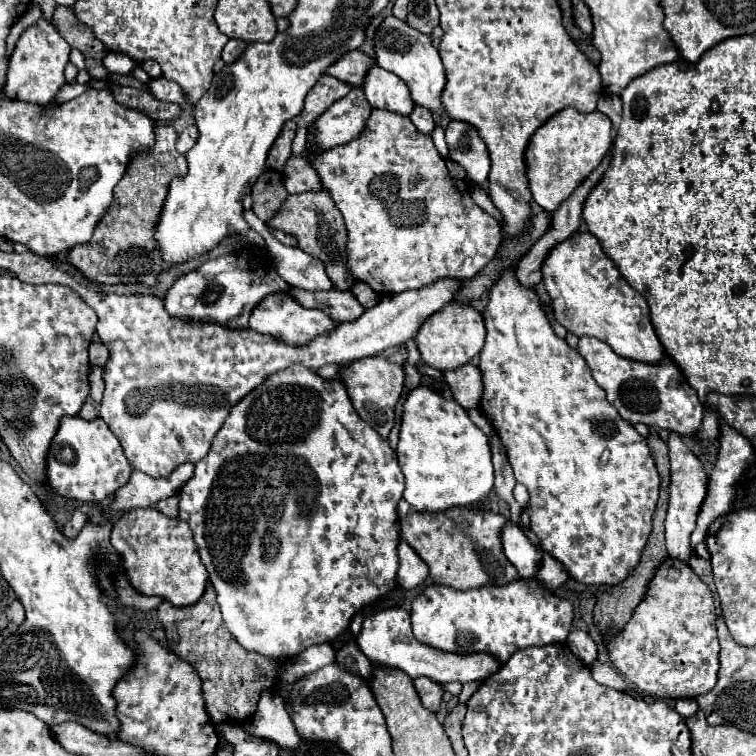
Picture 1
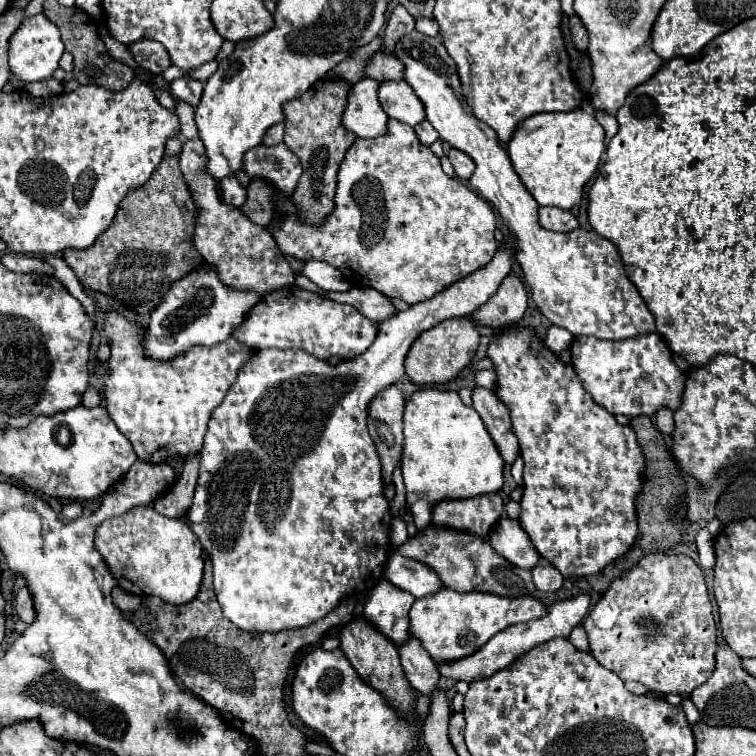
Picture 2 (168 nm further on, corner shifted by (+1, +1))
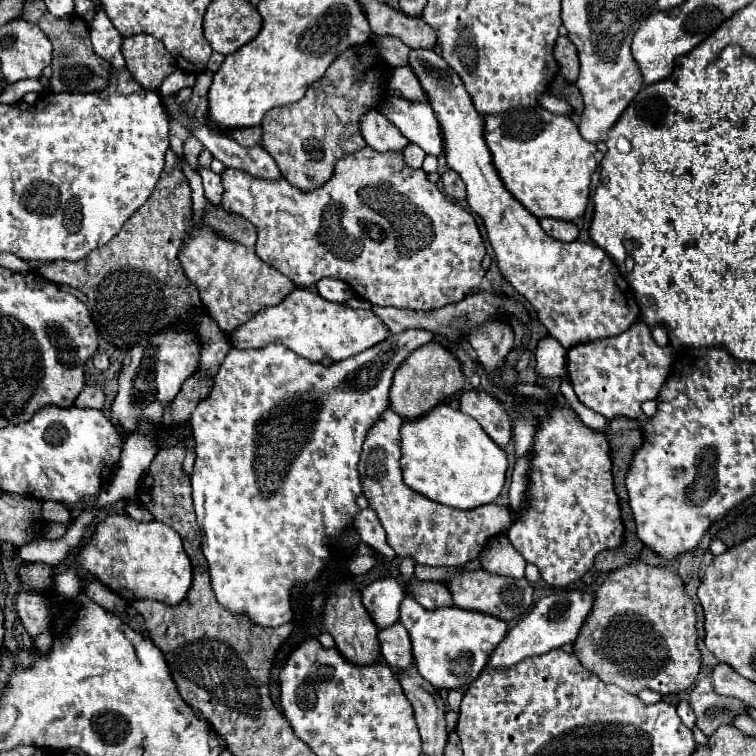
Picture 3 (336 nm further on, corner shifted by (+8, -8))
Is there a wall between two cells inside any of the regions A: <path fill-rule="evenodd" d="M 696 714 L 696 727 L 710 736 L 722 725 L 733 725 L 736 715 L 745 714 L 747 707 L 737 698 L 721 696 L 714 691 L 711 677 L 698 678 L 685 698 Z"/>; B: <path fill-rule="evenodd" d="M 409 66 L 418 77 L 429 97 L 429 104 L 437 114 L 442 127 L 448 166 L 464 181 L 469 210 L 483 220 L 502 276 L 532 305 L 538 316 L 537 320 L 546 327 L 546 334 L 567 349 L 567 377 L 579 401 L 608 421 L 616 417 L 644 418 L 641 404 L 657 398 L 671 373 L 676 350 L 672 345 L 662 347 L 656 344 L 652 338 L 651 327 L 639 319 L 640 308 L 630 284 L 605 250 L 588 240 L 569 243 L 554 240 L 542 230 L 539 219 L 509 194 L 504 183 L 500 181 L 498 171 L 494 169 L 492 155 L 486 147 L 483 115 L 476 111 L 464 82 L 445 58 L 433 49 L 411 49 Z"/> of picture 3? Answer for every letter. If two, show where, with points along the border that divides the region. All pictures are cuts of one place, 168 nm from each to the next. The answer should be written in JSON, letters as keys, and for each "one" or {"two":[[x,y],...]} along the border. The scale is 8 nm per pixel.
{"A":"one","B":{"two":[[639,319],[616,335],[601,337],[594,341],[585,341],[571,345],[567,349]]}}

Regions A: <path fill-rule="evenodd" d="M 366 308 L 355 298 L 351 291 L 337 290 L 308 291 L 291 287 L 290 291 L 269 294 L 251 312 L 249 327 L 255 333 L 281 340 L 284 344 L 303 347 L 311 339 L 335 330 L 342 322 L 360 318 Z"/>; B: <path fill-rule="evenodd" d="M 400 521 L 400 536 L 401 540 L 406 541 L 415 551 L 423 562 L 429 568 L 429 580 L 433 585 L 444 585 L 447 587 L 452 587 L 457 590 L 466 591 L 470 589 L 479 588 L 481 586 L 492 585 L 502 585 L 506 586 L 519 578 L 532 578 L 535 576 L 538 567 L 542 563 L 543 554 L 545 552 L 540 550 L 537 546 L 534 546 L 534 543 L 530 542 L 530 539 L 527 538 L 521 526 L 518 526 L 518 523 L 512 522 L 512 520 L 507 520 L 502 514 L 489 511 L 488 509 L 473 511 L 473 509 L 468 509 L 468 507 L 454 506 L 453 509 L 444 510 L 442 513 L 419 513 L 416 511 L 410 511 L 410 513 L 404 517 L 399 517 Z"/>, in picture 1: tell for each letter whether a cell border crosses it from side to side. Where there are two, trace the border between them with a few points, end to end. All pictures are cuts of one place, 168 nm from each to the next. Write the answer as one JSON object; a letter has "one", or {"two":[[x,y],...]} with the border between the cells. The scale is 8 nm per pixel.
{"A":{"two":[[289,291],[305,307],[321,309],[337,323]]},"B":{"two":[[507,520],[500,528],[501,546],[505,557],[521,576]]}}

